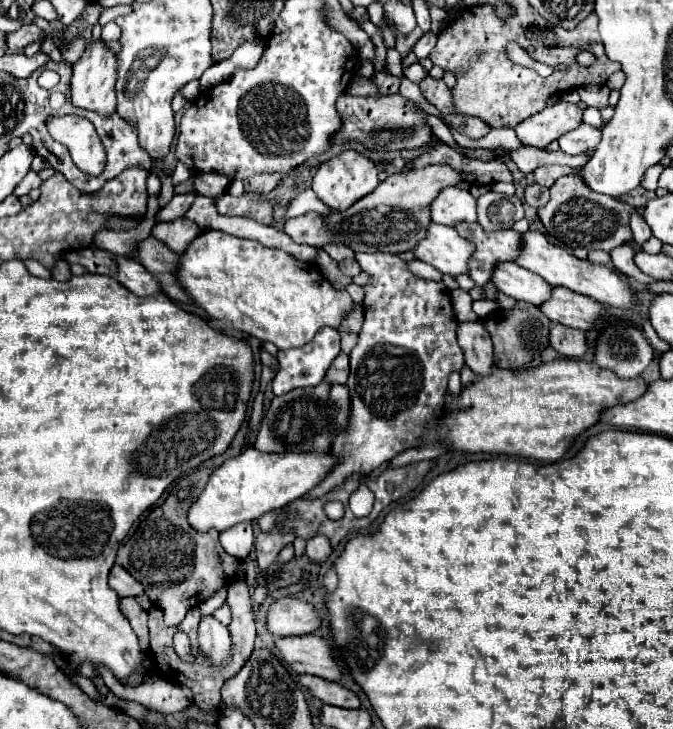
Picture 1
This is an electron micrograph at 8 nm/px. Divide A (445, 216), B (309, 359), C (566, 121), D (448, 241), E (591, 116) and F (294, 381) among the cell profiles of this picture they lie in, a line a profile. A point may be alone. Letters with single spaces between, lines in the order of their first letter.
A
B F
C
D
E

